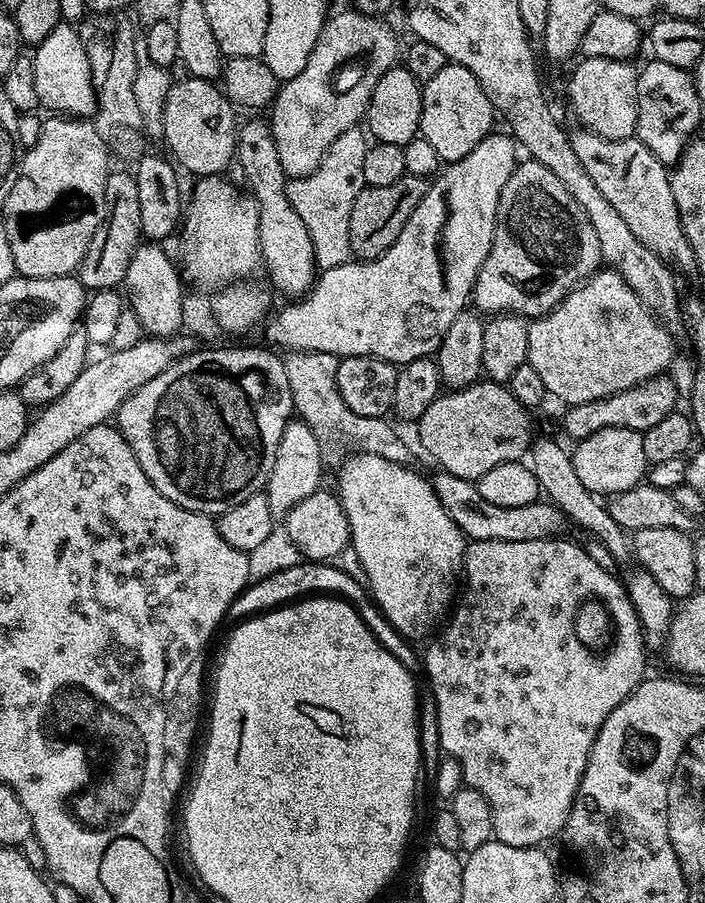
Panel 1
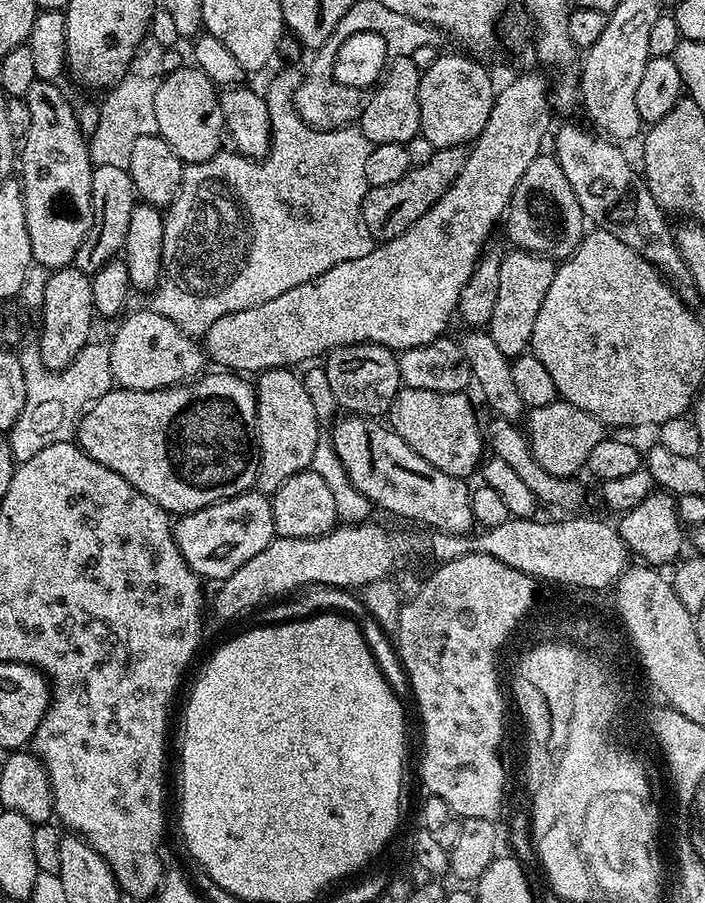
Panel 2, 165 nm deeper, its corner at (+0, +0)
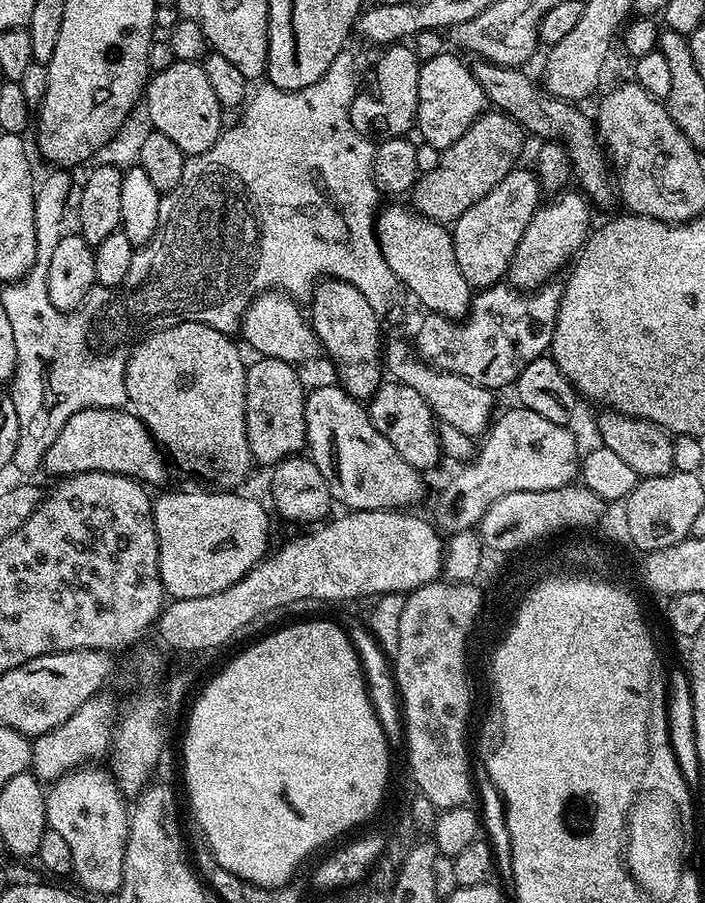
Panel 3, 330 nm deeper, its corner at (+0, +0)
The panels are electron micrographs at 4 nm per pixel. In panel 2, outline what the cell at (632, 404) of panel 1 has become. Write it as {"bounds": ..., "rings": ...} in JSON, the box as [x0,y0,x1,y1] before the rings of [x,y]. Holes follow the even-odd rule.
{"bounds":[526,398,606,477],"rings":[[[557,398],[550,406],[538,406],[531,409],[526,416],[526,437],[532,457],[550,474],[555,476],[575,477],[579,468],[587,465],[594,446],[606,438],[606,426],[596,416],[586,410],[578,410],[568,400]]]}

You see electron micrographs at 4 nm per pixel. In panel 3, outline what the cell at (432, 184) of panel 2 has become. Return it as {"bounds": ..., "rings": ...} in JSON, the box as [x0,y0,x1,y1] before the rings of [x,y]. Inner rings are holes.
{"bounds":[410,110,526,224],"rings":[[[500,110],[485,111],[470,130],[454,142],[454,146],[441,151],[440,165],[417,179],[410,193],[411,207],[437,224],[455,222],[470,210],[470,206],[474,206],[474,202],[478,202],[478,198],[486,198],[486,194],[490,194],[490,190],[494,190],[494,186],[517,167],[519,160],[516,159],[524,148],[524,139],[526,133],[518,121]]]}

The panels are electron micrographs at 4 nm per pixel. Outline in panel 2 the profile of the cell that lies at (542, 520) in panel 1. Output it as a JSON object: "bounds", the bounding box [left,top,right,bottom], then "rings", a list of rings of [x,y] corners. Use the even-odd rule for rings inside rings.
{"bounds":[332,414,473,536],"rings":[[[344,414],[332,426],[333,450],[349,476],[351,487],[358,489],[379,511],[381,508],[404,520],[417,520],[429,524],[429,529],[455,536],[467,536],[473,531],[472,497],[469,485],[464,485],[467,483],[461,477],[442,474],[438,466],[430,466],[391,427],[383,428],[375,419]]]}

